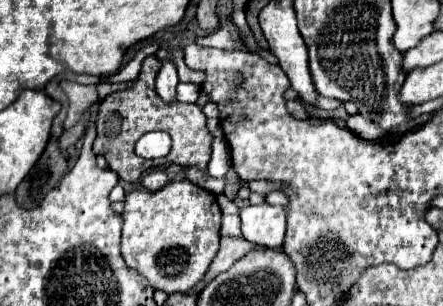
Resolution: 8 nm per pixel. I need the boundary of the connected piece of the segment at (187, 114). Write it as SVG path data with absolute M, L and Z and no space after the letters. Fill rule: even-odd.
M148 56L142 62L142 70L140 70L140 76L136 78L134 86L128 90L122 90L122 92L108 94L102 100L100 110L98 110L98 120L96 120L98 136L94 140L92 152L96 156L104 156L110 170L114 170L124 182L136 182L146 170L164 166L166 162L174 162L184 168L196 166L200 170L206 170L206 164L210 160L212 136L206 130L206 116L194 104L174 102L172 106L168 106L160 100L155 89L156 76L160 68L161 61L158 58L156 61L156 56ZM150 130L164 130L172 136L172 150L164 160L144 160L144 158L138 158L134 152L136 140Z

